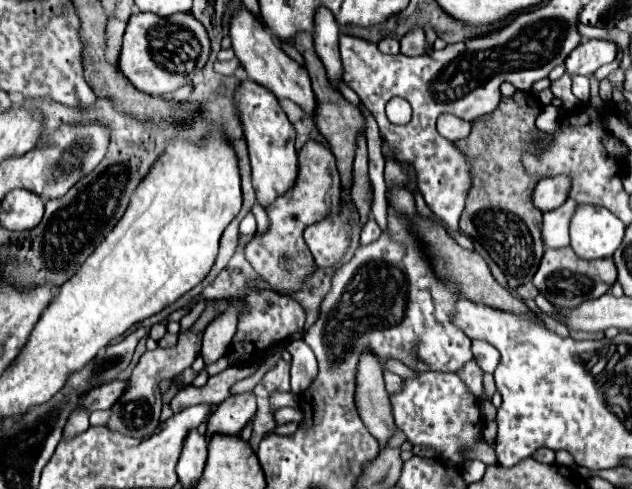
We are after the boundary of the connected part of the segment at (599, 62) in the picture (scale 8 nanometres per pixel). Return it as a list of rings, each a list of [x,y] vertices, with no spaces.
[[[588,39],[580,43],[566,59],[566,73],[590,77],[598,67],[612,63],[616,59],[616,43],[606,39]]]

